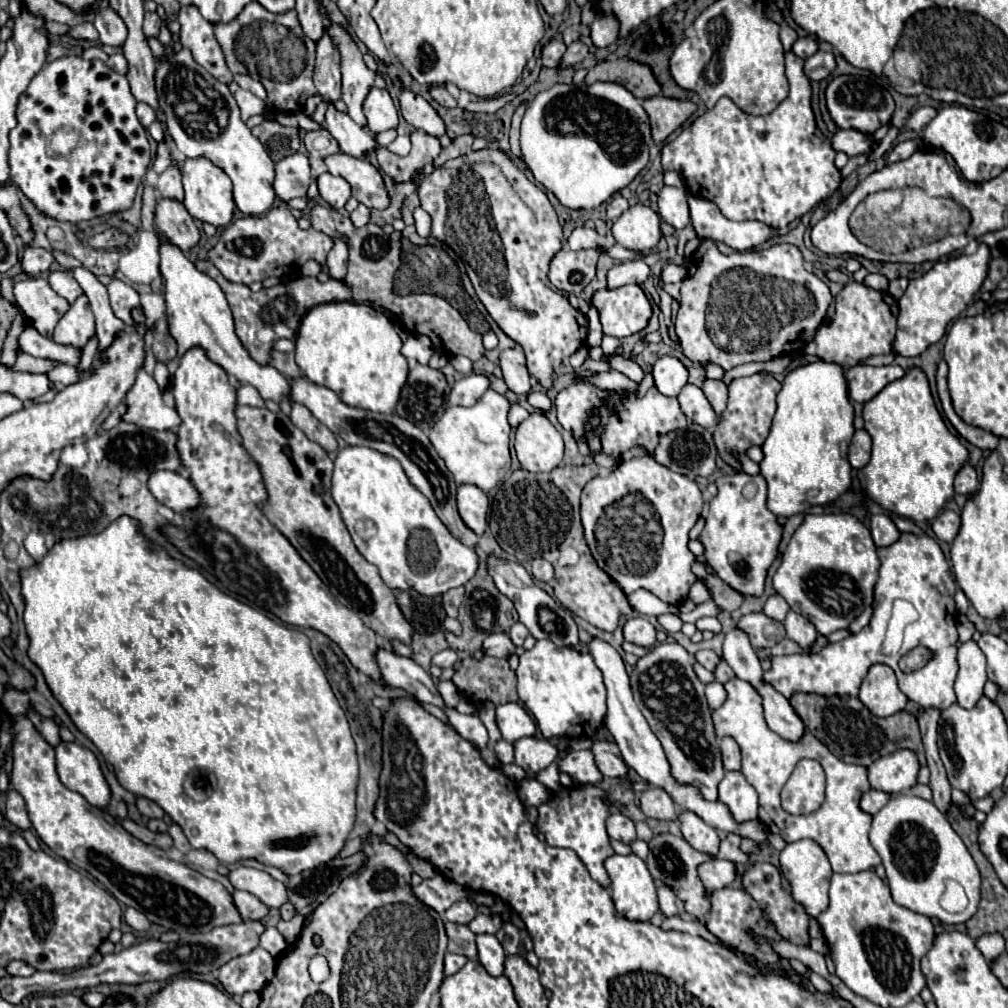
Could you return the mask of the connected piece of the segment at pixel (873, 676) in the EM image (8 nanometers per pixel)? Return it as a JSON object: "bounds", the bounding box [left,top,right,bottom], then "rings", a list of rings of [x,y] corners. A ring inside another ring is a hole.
{"bounds":[859,664,907,716],"rings":[[[885,664],[869,668],[859,690],[859,700],[875,716],[893,716],[907,704],[907,696],[899,690],[893,670]]]}

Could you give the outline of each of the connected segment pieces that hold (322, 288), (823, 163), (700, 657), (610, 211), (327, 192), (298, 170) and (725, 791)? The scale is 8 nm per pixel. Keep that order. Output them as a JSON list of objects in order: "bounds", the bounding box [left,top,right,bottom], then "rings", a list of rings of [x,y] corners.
[{"bounds":[195,260,351,366],"rings":[[[197,260],[195,266],[201,272],[205,272],[207,276],[213,276],[213,280],[217,280],[221,290],[225,292],[227,302],[229,302],[231,312],[233,312],[233,318],[235,318],[235,334],[239,336],[239,340],[245,346],[245,350],[249,352],[249,356],[261,366],[269,364],[269,360],[271,360],[271,344],[261,344],[255,338],[255,328],[259,326],[259,322],[273,328],[275,340],[277,338],[291,338],[291,336],[297,334],[297,328],[299,328],[303,316],[313,306],[333,302],[333,300],[351,300],[351,290],[343,282],[337,282],[333,278],[329,278],[327,282],[319,282],[317,278],[301,276],[301,278],[295,278],[295,280],[289,280],[289,282],[281,282],[273,288],[261,288],[259,292],[251,292],[249,286],[245,286],[245,284],[233,284],[233,282],[225,280],[225,276],[209,260]]]},{"bounds":[661,52,841,230],"rings":[[[793,52],[785,54],[785,76],[789,80],[789,96],[769,114],[751,116],[743,112],[733,100],[721,98],[711,110],[695,118],[675,140],[667,142],[661,150],[663,170],[683,174],[685,186],[691,196],[717,204],[721,214],[729,220],[759,220],[775,230],[785,228],[789,222],[811,212],[819,202],[831,198],[841,184],[841,170],[835,166],[835,150],[815,122],[811,108],[811,82],[803,72],[803,60]]]},{"bounds":[695,650,719,670],"rings":[[[701,650],[701,652],[697,652],[695,654],[695,660],[699,662],[699,664],[703,664],[707,670],[715,670],[717,668],[717,664],[719,664],[719,656],[715,654],[715,652],[711,652],[711,650]]]},{"bounds":[607,192,629,220],"rings":[[[617,192],[617,194],[611,196],[611,200],[609,200],[609,204],[607,204],[607,218],[609,218],[609,220],[617,220],[627,208],[629,208],[629,202]]]},{"bounds":[317,172,351,210],"rings":[[[325,172],[317,178],[317,186],[319,186],[321,198],[335,210],[341,210],[345,206],[345,202],[351,198],[351,188],[349,188],[347,180],[343,180],[341,176],[333,176],[333,174]]]},{"bounds":[275,152,311,200],"rings":[[[295,152],[275,164],[275,194],[281,200],[291,200],[297,196],[307,196],[311,184],[309,160],[303,152]]]},{"bounds":[719,770,757,822],"rings":[[[739,770],[725,772],[719,784],[719,800],[729,806],[737,822],[757,818],[757,792]]]}]

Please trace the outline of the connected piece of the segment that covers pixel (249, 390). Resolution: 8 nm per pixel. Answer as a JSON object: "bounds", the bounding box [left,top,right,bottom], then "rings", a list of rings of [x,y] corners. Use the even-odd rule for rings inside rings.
{"bounds":[237,386,265,408],"rings":[[[239,386],[237,388],[237,402],[247,404],[247,406],[265,408],[265,400],[261,398],[261,394],[253,386]]]}

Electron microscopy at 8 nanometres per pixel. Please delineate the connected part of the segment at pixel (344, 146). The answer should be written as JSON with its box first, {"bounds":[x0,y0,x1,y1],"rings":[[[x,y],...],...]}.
{"bounds":[325,102,375,158],"rings":[[[329,102],[327,112],[325,112],[325,128],[339,142],[339,146],[345,154],[363,158],[367,150],[375,148],[373,136],[369,132],[365,132],[361,126],[357,126],[345,112],[335,110],[333,102]]]}

